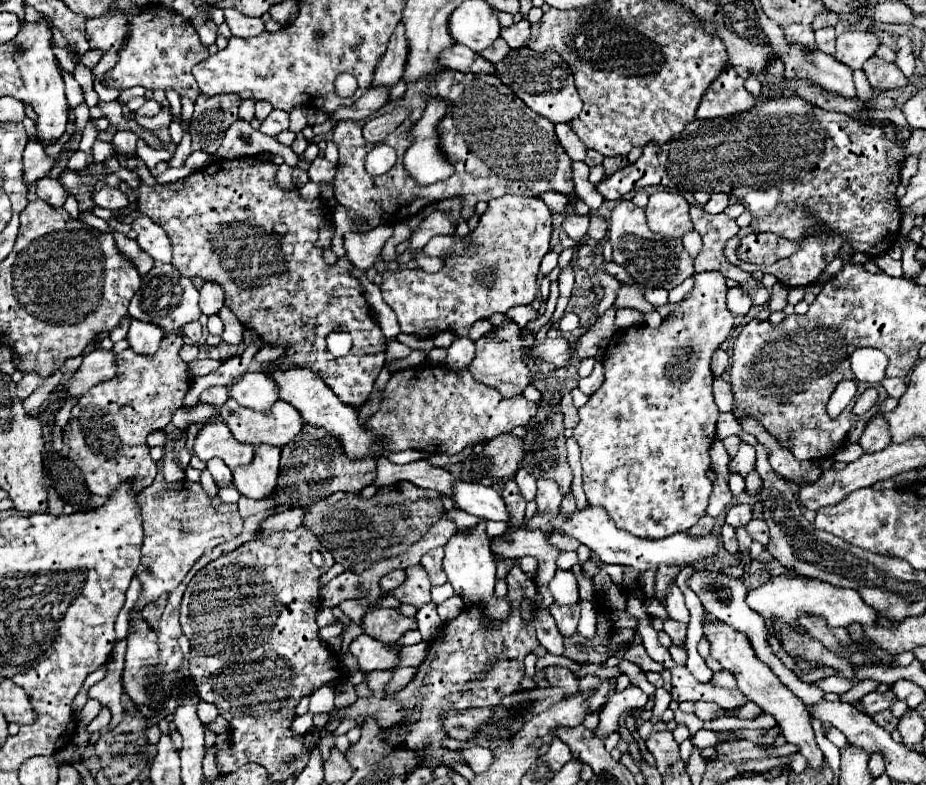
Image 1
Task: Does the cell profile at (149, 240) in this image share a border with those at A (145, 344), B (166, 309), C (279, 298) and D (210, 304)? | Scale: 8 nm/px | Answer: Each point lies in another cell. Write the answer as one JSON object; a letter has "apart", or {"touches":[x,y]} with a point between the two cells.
{"A":"apart","B":{"touches":[162,262]},"C":{"touches":[164,231]},"D":"apart"}

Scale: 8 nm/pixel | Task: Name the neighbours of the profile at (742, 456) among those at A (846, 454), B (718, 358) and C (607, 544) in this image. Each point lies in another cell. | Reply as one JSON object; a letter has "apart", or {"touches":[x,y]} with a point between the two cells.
{"A":"apart","B":"apart","C":"apart"}

